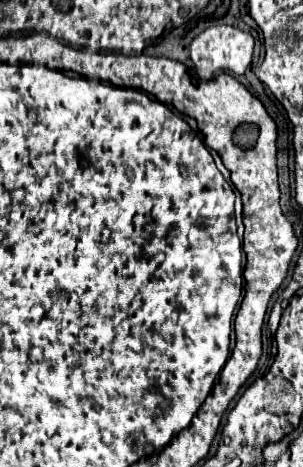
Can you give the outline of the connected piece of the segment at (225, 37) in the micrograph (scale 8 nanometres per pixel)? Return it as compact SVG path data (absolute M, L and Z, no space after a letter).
M232 25L208 27L200 35L196 35L194 41L190 43L190 59L194 61L200 79L212 79L214 75L224 73L224 71L242 75L248 69L248 65L252 63L252 51L254 51L252 35L242 29L236 29Z

